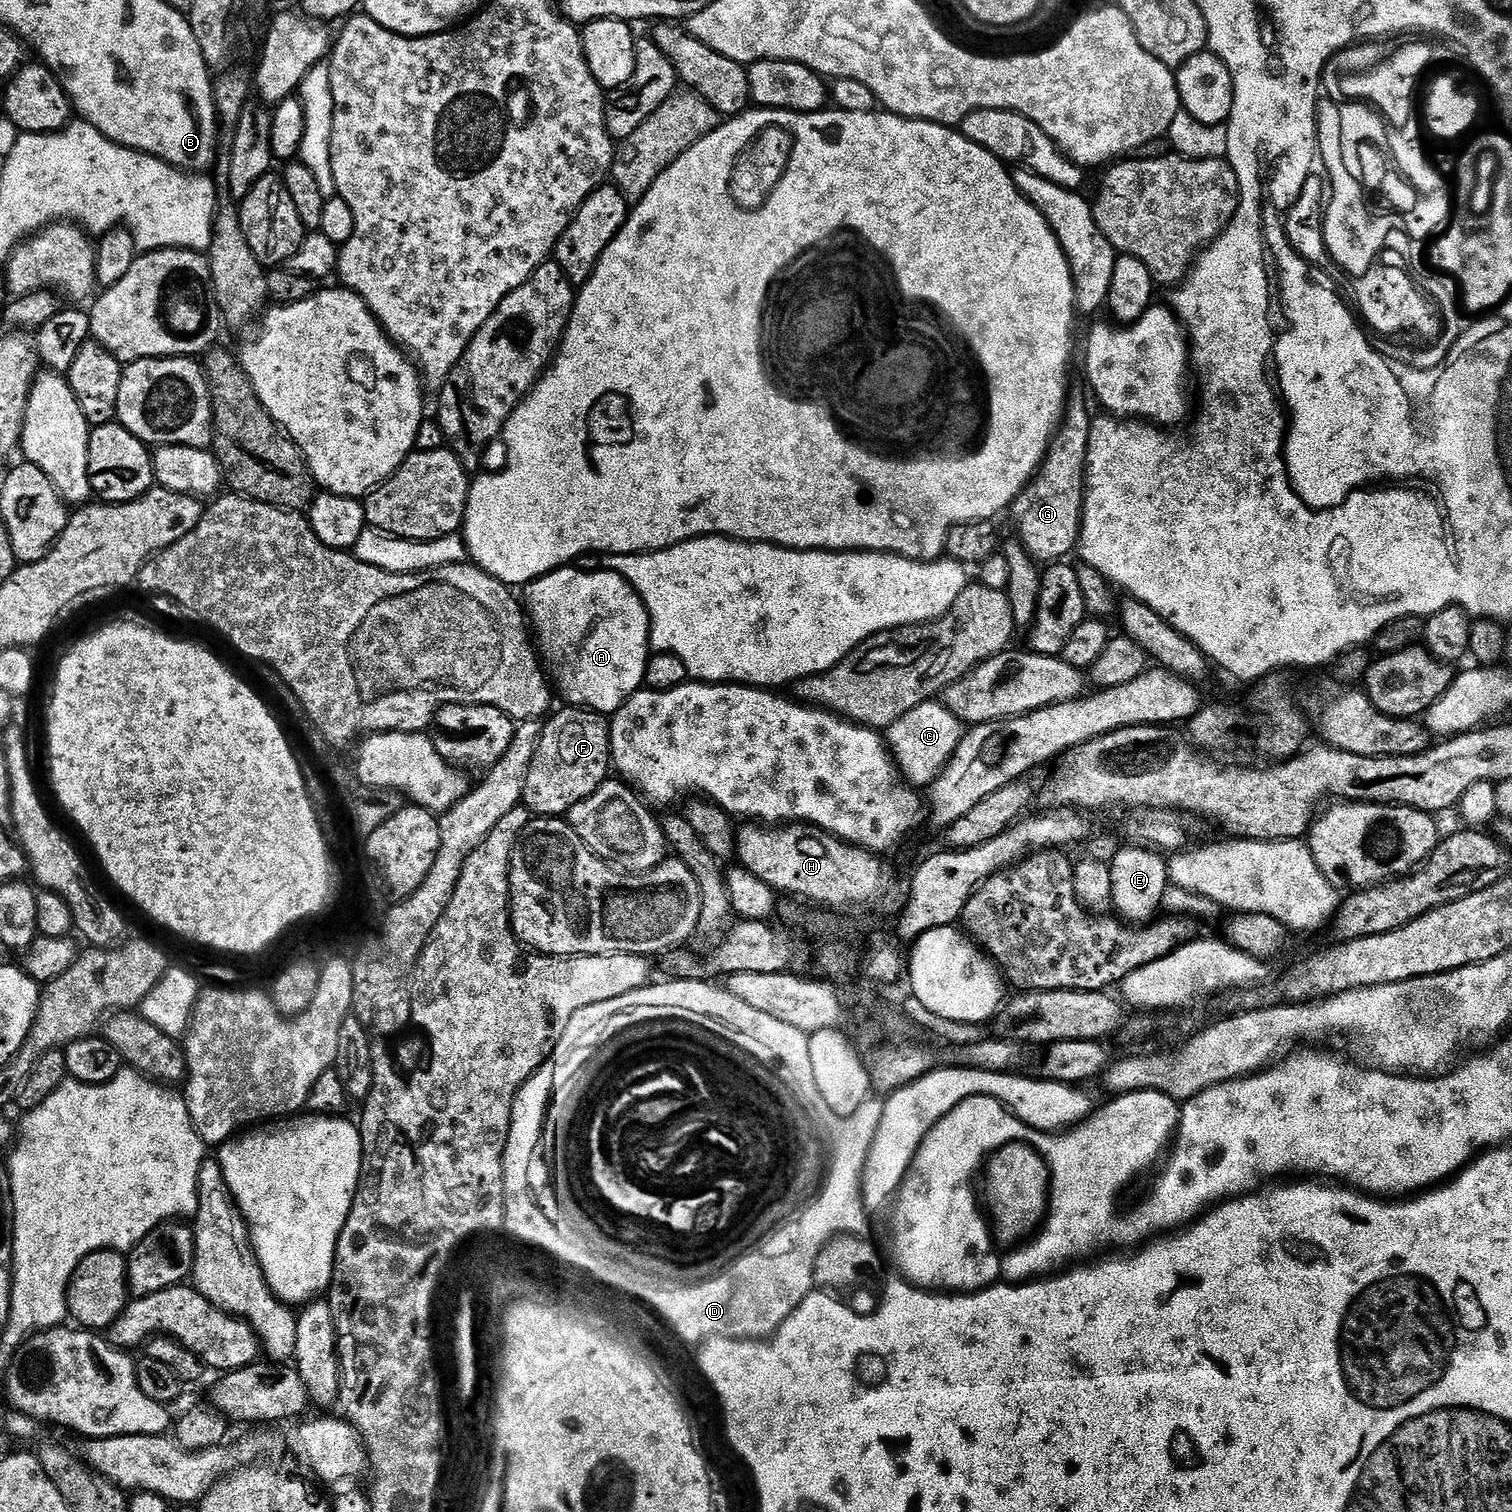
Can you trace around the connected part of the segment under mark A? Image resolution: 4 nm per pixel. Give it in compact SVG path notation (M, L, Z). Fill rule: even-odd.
M565 566L557 568L554 572L548 572L544 576L539 576L531 584L527 585L523 592L522 604L526 609L531 631L534 633L535 643L538 645L538 655L547 675L554 681L555 691L557 693L560 691L568 699L567 703L569 705L601 714L614 714L632 695L641 691L650 655L650 621L642 598L632 589L632 585L627 580L623 580L617 572L611 570L605 570L605 572L579 572L576 566Z

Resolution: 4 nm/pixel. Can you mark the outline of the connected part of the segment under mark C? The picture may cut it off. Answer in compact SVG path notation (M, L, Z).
M929 702L910 710L910 714L889 726L886 743L904 779L917 789L924 790L935 784L948 767L964 734L961 720L949 710L947 703Z

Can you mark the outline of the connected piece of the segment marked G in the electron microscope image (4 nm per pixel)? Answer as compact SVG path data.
M1071 397L1066 408L1066 415L1062 420L1062 427L1057 431L1054 447L1049 451L1042 471L1033 479L1032 483L1016 497L1016 524L1020 527L1020 540L1024 548L1029 552L1033 561L1055 565L1077 551L1080 543L1080 525L1084 523L1084 489L1088 475L1088 431L1092 428L1093 417L1088 416L1088 404L1082 397Z

